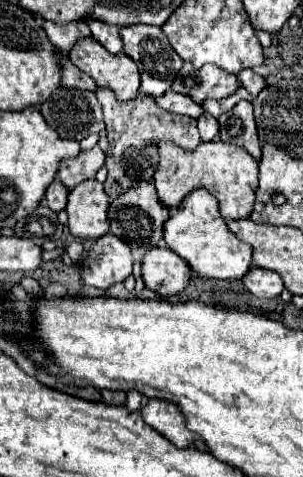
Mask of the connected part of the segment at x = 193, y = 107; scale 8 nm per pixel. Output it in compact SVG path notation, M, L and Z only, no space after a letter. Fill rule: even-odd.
M168 91L166 95L158 97L156 103L166 109L166 111L172 111L172 113L180 113L180 115L188 115L192 119L198 119L200 115L204 115L204 109L200 103L194 103L192 97L186 97L186 95L180 95L180 93L174 93L174 91Z

